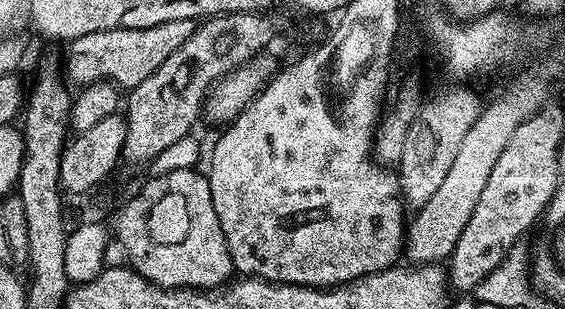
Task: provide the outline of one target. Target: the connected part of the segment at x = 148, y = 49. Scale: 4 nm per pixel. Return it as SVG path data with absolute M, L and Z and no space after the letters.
M183 19L182 21L166 21L162 25L154 25L146 29L110 29L109 31L99 31L98 33L86 33L86 37L78 37L67 44L68 65L66 61L66 79L69 84L77 83L77 88L83 89L92 83L110 82L120 89L131 89L142 85L150 73L156 69L172 53L184 44L191 37L194 30L193 20Z

